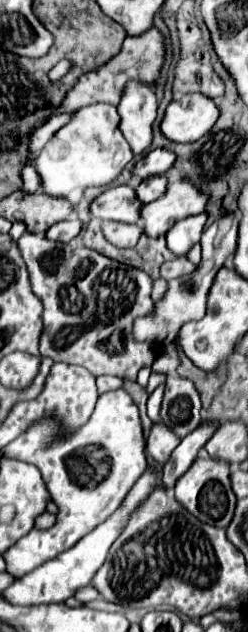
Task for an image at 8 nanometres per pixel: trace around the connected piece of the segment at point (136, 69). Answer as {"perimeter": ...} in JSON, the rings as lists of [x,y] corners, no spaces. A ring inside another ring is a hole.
{"perimeter":[[[151,27],[147,33],[143,33],[139,37],[127,37],[121,53],[117,53],[113,59],[109,59],[109,63],[97,67],[97,71],[83,73],[79,77],[79,81],[65,93],[61,107],[57,107],[57,111],[53,111],[53,115],[49,115],[49,119],[63,115],[63,113],[73,113],[73,111],[77,111],[85,105],[93,105],[93,103],[117,105],[121,99],[121,91],[129,79],[141,79],[147,83],[153,83],[157,79],[161,63],[163,63],[163,51],[165,51],[163,49],[163,35],[155,27]]]}

